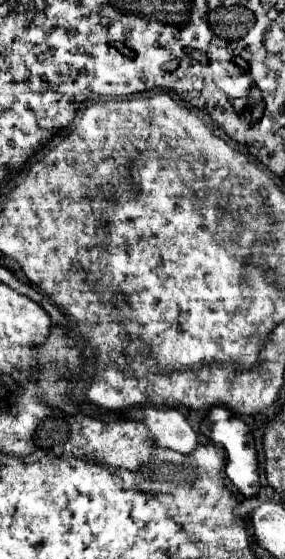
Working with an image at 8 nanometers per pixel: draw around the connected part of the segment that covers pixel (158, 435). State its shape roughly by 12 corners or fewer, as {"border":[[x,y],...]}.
{"border":[[144,408],[154,446],[190,454],[196,432],[178,410]]}

